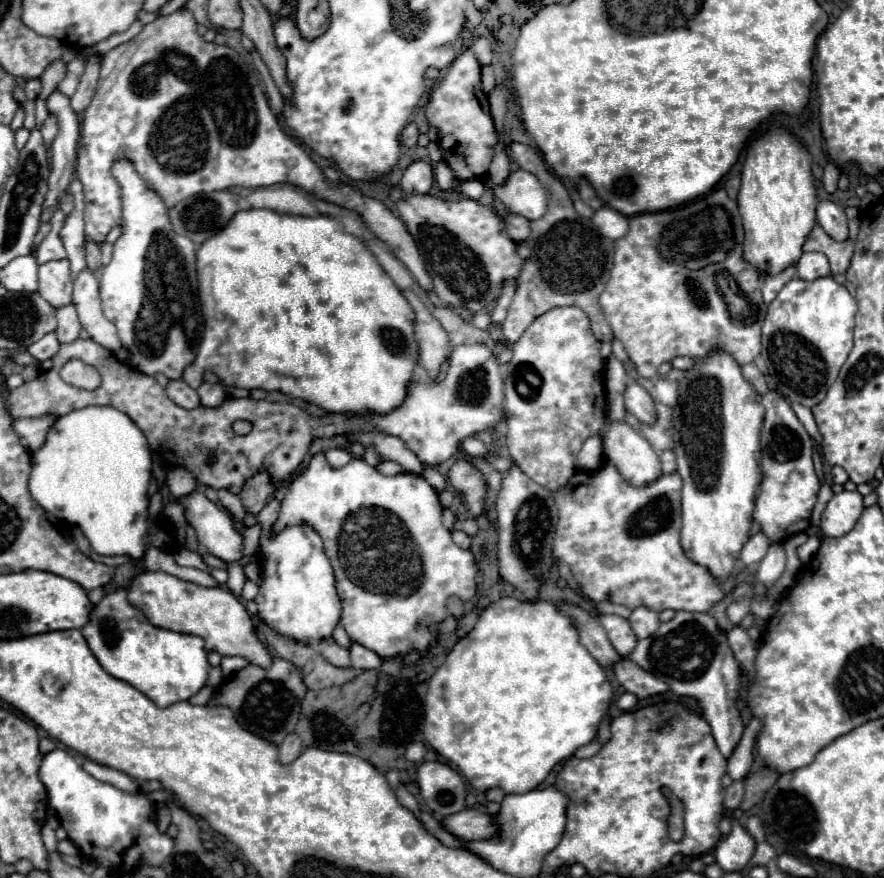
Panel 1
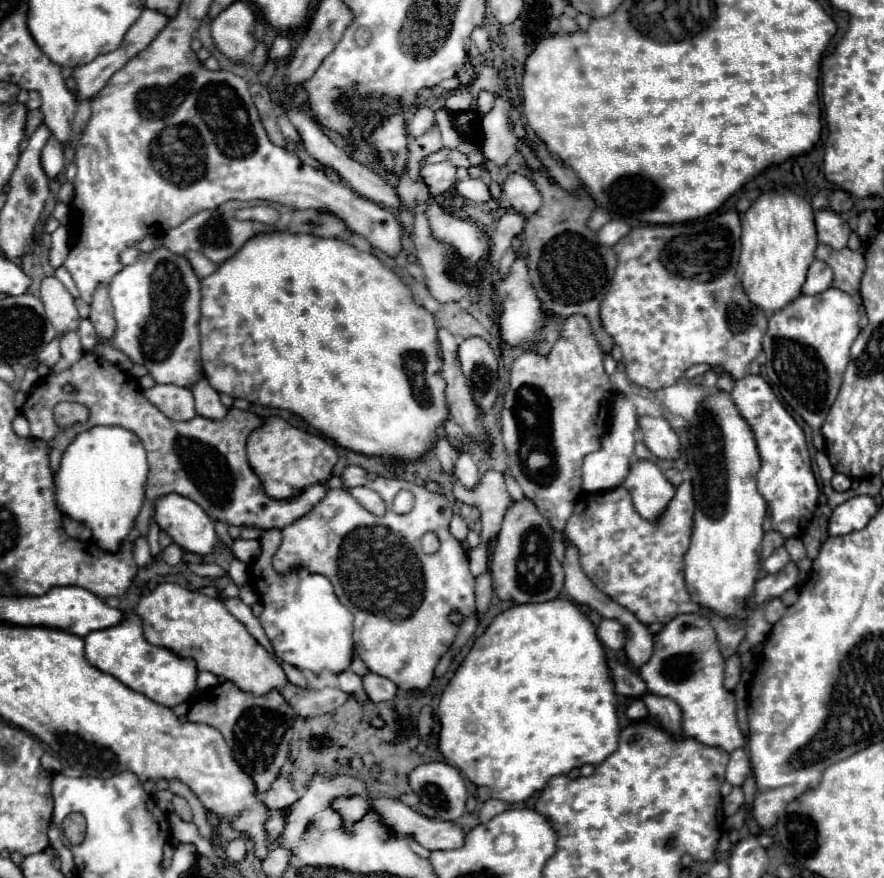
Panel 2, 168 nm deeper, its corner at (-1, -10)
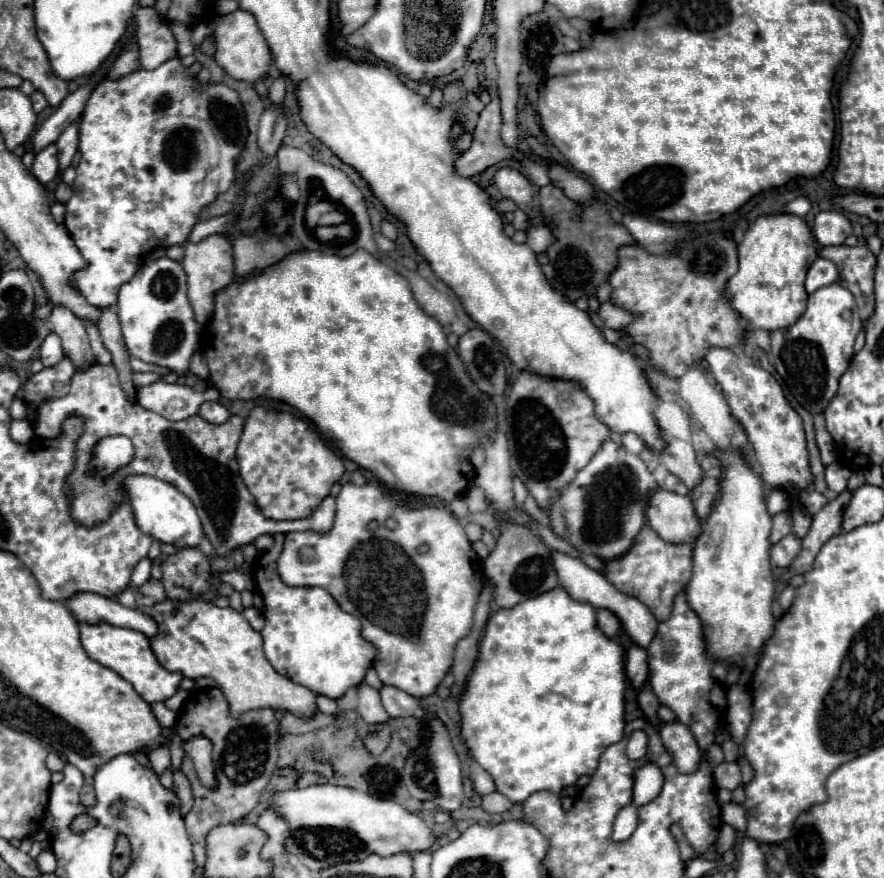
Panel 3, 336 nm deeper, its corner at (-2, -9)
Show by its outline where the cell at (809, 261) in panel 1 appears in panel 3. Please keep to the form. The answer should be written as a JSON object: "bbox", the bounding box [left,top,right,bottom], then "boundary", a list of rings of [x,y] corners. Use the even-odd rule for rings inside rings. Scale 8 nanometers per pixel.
{"bbox":[806,258,838,294],"boundary":[[[818,258],[806,274],[806,292],[812,294],[814,290],[834,284],[836,280],[838,280],[838,268],[834,266],[834,262],[830,262],[826,258]]]}

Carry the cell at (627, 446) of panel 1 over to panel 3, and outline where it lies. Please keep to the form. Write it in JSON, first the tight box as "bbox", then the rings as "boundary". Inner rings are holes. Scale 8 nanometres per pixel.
{"bbox":[646,490,702,544],"boundary":[[[658,490],[652,494],[646,518],[666,542],[694,544],[702,532],[702,520],[694,510],[692,498],[668,490]]]}

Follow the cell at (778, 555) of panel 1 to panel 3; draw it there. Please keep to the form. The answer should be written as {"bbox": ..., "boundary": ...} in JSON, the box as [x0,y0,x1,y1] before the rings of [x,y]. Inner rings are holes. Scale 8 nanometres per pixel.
{"bbox":[770,534,800,568],"boundary":[[[788,534],[786,538],[782,538],[782,542],[776,542],[770,550],[770,560],[772,560],[772,566],[778,566],[778,568],[788,568],[790,562],[798,556],[798,550],[800,550],[800,538],[794,536],[794,534]]]}

